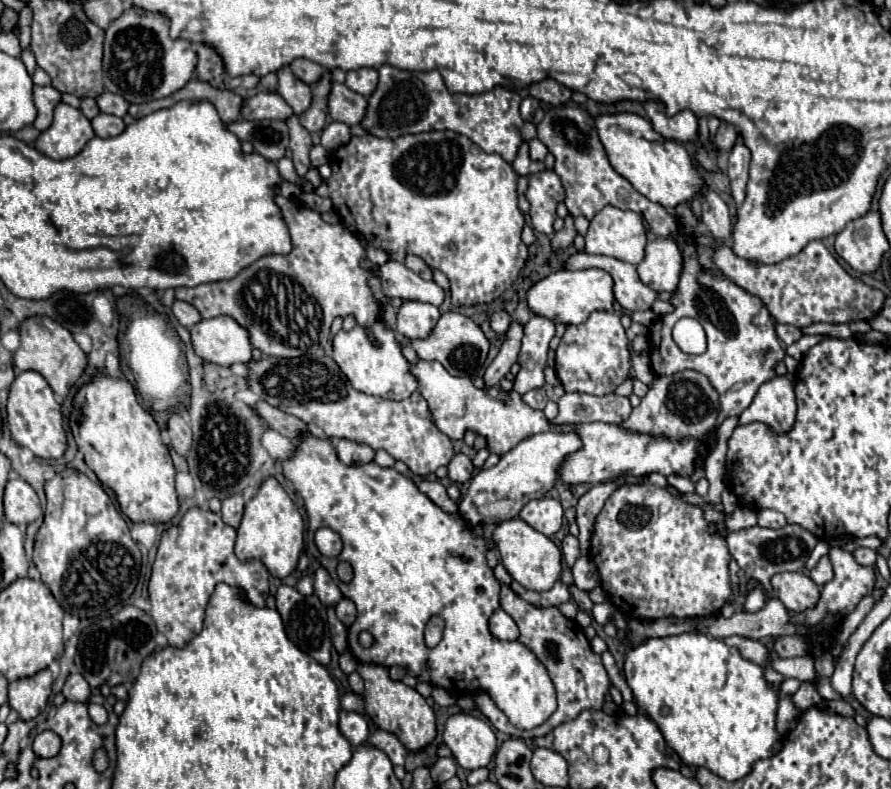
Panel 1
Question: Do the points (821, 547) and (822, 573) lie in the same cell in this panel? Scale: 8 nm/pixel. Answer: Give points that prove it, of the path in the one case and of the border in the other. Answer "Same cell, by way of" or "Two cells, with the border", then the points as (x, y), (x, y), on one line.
Two cells, with the border (808, 572), (809, 570), (812, 570), (815, 567), (815, 564), (818, 563), (818, 561), (820, 561), (820, 557), (823, 557), (825, 554), (829, 554)

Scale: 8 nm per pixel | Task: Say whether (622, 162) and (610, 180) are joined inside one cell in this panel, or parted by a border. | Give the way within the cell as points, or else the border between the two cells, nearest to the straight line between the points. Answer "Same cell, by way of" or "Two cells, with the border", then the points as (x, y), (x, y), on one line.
Two cells, with the border (593, 117), (594, 127), (604, 146), (604, 151), (608, 156), (610, 165), (624, 179), (630, 181), (636, 191), (639, 191), (650, 201), (660, 205)

